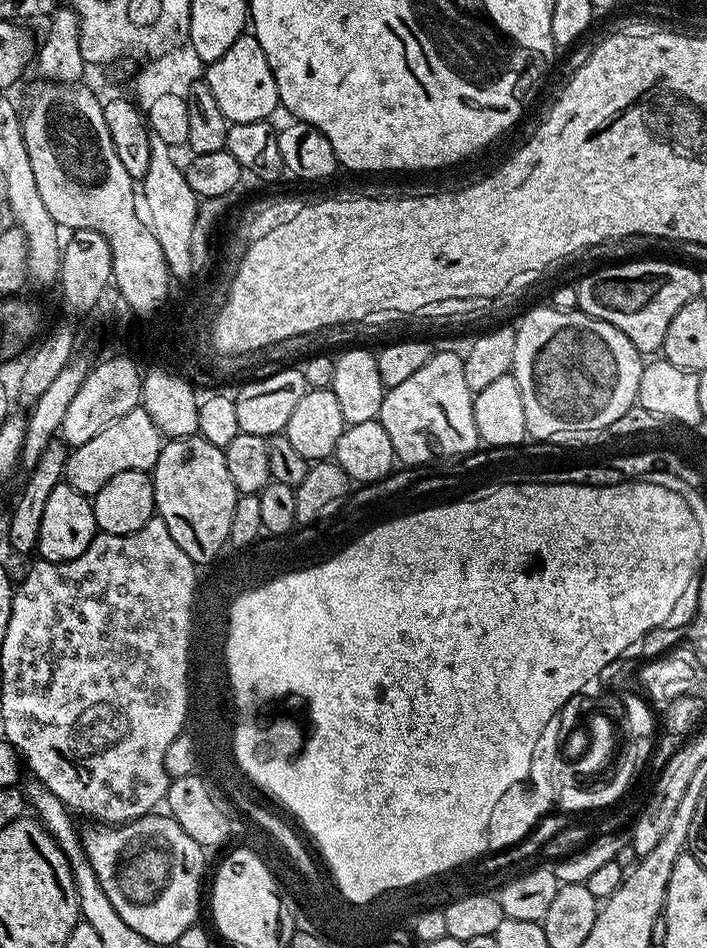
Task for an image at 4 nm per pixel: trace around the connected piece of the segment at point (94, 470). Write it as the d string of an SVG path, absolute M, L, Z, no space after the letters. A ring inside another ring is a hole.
M142 406L130 410L122 418L110 422L102 434L94 434L90 442L82 442L82 446L71 449L64 467L64 480L82 495L94 498L114 474L122 474L126 470L148 472L158 462L158 454L162 447L162 433L150 418L150 414Z

